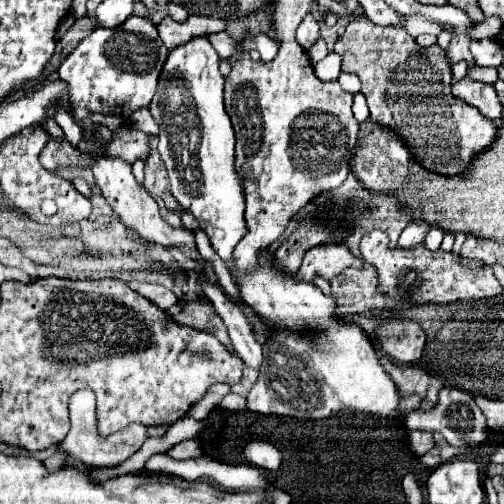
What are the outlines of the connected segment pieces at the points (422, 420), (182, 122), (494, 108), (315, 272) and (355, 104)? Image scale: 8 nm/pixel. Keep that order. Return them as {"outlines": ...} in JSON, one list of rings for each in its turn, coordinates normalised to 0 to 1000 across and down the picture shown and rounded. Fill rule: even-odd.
{"outlines":[[[[881,768],[873,776],[873,796],[857,815],[849,815],[849,819],[837,819],[837,815],[810,819],[806,843],[810,843],[810,851],[841,851],[841,855],[865,855],[869,851],[889,879],[940,879],[937,883],[940,891],[968,879],[968,867],[972,867],[964,827],[948,812],[948,804],[940,800],[940,788],[925,776],[897,772],[897,768]]],[[[409,69],[381,73],[373,85],[333,105],[333,117],[321,133],[321,149],[313,161],[313,181],[294,216],[317,256],[313,304],[333,335],[341,387],[369,419],[377,419],[389,435],[397,435],[397,450],[401,458],[409,458],[425,498],[460,534],[460,498],[488,462],[484,395],[480,395],[480,363],[464,335],[468,272],[452,224],[444,220],[444,149],[437,145],[437,113]]],[[[929,149],[897,169],[897,188],[940,208],[964,236],[992,236],[996,232],[996,204],[980,181],[980,169],[940,161]]],[[[631,486],[607,498],[603,518],[583,546],[595,558],[623,558],[627,550],[643,550],[655,558],[687,530],[710,530],[714,518],[698,510],[698,502],[679,486]]],[[[706,185],[702,188],[702,200],[698,200],[698,220],[702,220],[702,232],[710,240],[722,240],[730,236],[730,212],[726,212],[726,192],[718,185]]]]}

